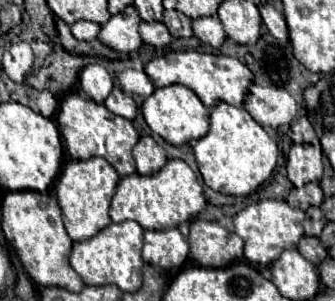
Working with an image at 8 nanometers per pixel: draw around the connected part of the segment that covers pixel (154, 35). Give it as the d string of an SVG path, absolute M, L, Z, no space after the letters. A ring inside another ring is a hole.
M140 22L140 36L146 44L156 48L164 48L172 42L172 36L162 22Z

